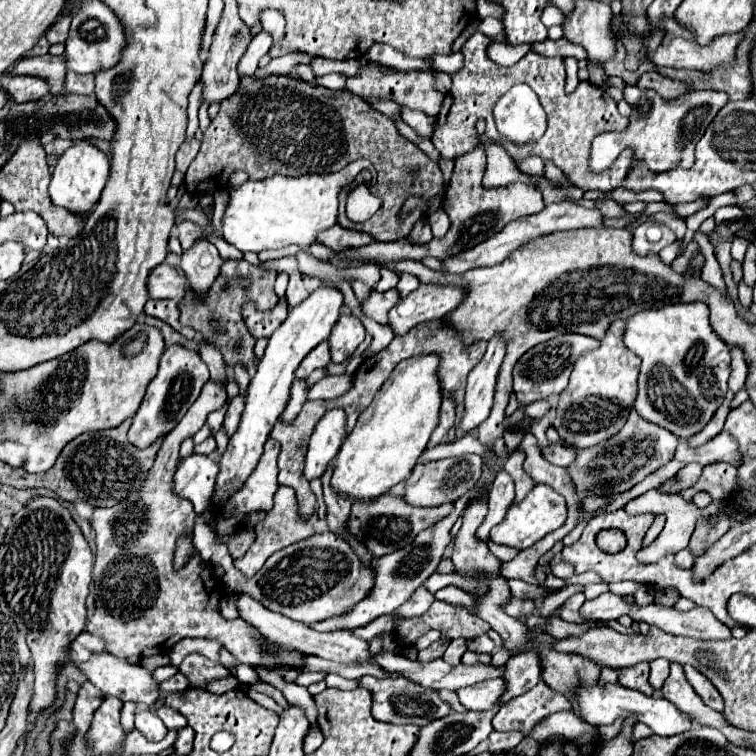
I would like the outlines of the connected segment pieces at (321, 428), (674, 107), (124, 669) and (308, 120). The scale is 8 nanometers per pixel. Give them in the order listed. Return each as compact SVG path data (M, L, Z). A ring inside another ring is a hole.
M342 408L328 410L328 414L316 424L316 430L308 444L306 468L304 468L304 478L308 482L322 478L328 464L338 454L344 440L344 424L346 424L346 414Z
M654 90L644 92L624 92L624 100L632 106L630 124L620 134L600 134L592 142L590 150L590 166L594 170L608 168L624 150L632 150L632 166L638 162L646 162L646 168L652 172L668 172L676 168L692 168L694 166L694 148L698 140L704 136L704 130L718 114L718 110L728 102L726 94L712 92L712 90L690 90L688 94L664 102Z
M108 652L104 654L92 654L88 662L78 664L78 668L84 672L84 676L98 688L102 690L106 696L116 696L122 702L136 702L136 704L144 704L144 706L154 706L156 700L160 698L160 690L158 690L158 682L152 678L152 672L138 666L138 664L130 664L124 658L116 658Z
M254 76L242 78L240 90L232 98L222 100L218 116L204 130L200 152L192 160L192 164L188 166L188 172L186 172L186 178L184 178L188 192L198 194L198 196L212 194L218 188L224 188L228 184L230 174L234 174L236 170L246 172L252 180L264 180L264 178L270 178L270 176L276 176L276 174L282 174L282 176L302 176L302 174L308 174L308 172L330 174L330 172L342 170L352 160L368 158L378 172L374 194L378 194L382 198L382 206L374 214L374 226L354 224L354 222L348 220L346 205L343 203L343 200L346 200L347 197L348 187L343 187L338 195L337 223L342 224L344 228L350 228L350 230L366 232L376 242L394 242L394 240L400 240L400 238L408 238L414 224L420 218L426 216L428 200L440 196L448 186L442 178L438 164L432 162L430 158L422 158L422 150L418 146L414 146L410 140L406 140L404 136L400 136L394 122L388 116L370 108L360 96L354 96L350 92L334 92L334 98L330 98L328 92L330 90L326 90L326 88L312 88L308 82L290 80L286 76L270 76L266 80L256 80ZM410 196L420 196L422 204L416 210L402 216L400 210Z

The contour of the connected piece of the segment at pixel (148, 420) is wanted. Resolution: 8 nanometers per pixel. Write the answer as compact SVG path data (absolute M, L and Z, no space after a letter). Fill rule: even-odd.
M180 346L166 348L160 358L158 374L150 380L144 400L140 404L140 410L132 420L132 426L128 430L128 440L136 448L144 450L144 446L150 446L158 438L170 434L176 428L176 424L180 422L180 418L188 412L192 402L198 398L198 394L200 394L202 386L208 382L208 378L210 378L210 372L208 372L206 364L200 360L198 352L180 348Z

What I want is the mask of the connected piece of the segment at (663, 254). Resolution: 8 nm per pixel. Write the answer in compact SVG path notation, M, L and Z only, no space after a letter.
M677 239L673 244L665 247L659 252L660 258L666 263L671 264L680 255L682 239Z

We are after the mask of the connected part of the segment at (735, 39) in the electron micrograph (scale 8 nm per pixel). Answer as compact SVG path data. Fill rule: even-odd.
M662 18L660 28L664 30L664 38L660 42L660 46L648 54L648 60L656 66L668 66L668 68L690 68L690 70L712 70L720 64L730 64L734 60L734 50L736 44L740 42L740 34L730 34L730 36L720 36L712 42L712 46L698 46L692 32L688 32L684 26L678 26L676 20L672 18Z

